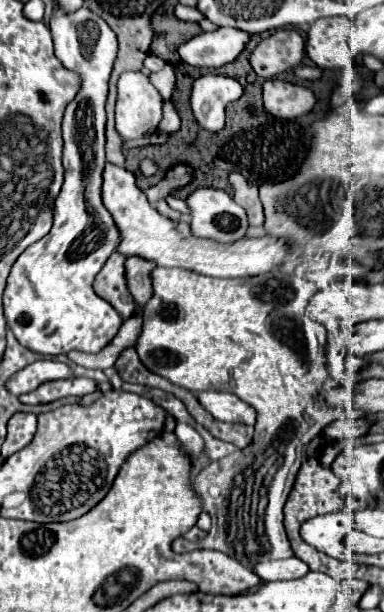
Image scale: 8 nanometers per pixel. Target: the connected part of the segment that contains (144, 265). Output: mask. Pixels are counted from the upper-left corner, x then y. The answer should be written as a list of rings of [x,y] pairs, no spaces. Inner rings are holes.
[[[129,257],[125,261],[125,277],[127,277],[127,289],[133,295],[133,301],[137,305],[135,315],[143,315],[143,307],[149,301],[151,293],[151,271],[155,263],[143,261],[139,257]]]

